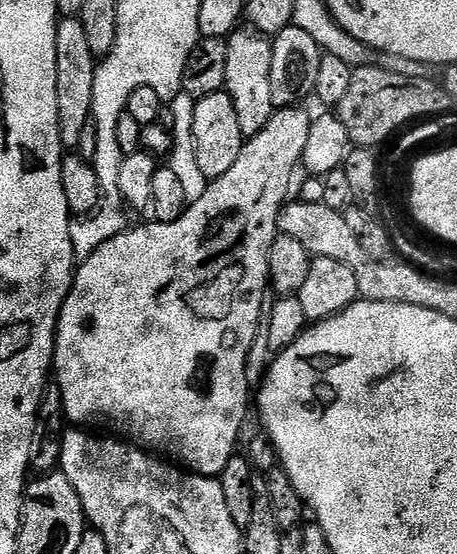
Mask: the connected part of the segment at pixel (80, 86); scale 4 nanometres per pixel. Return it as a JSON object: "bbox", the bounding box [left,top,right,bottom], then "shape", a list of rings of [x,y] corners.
{"bbox":[57,17,97,147],"shape":[[[78,17],[63,18],[57,28],[57,104],[64,147],[78,147],[81,134],[91,120],[96,69],[97,59],[89,48],[89,39],[85,36],[82,21]]]}

